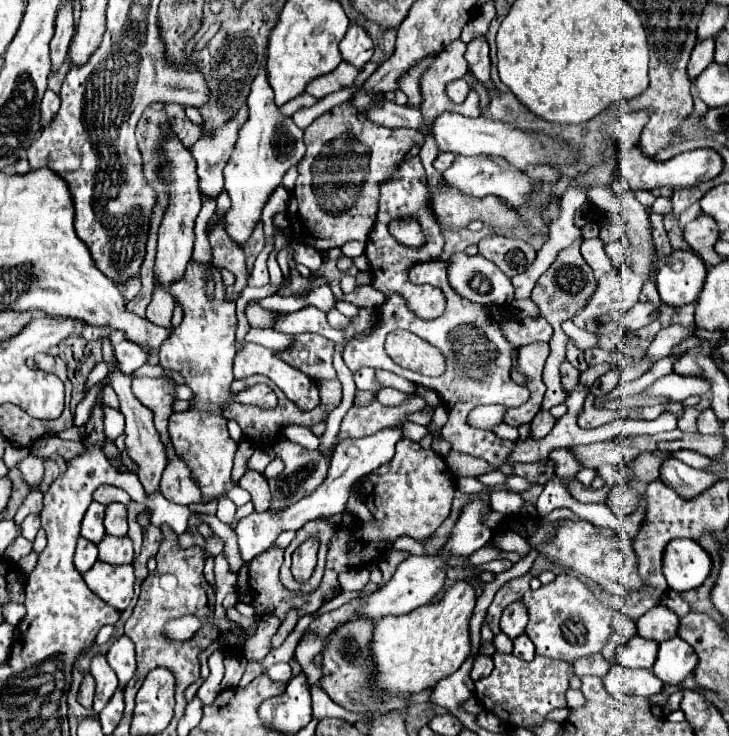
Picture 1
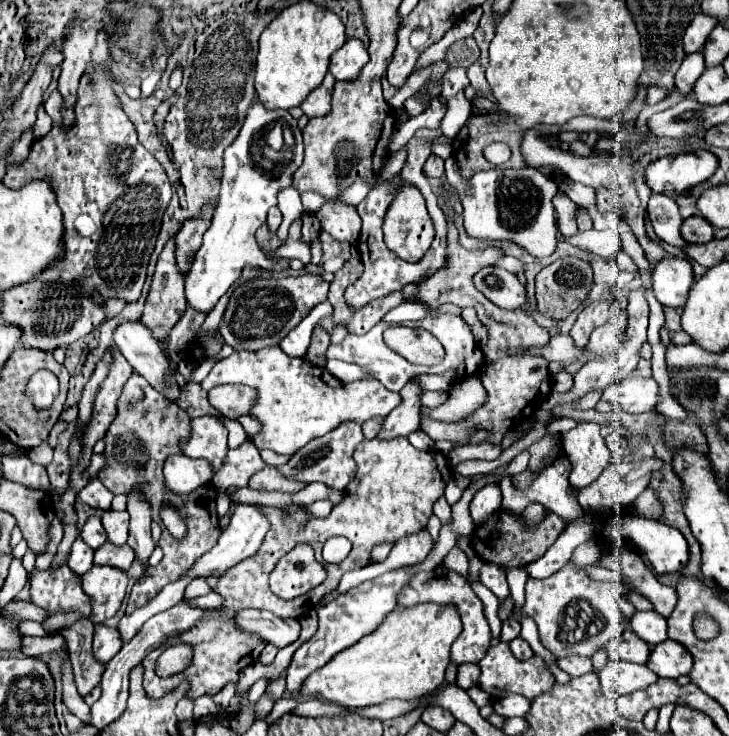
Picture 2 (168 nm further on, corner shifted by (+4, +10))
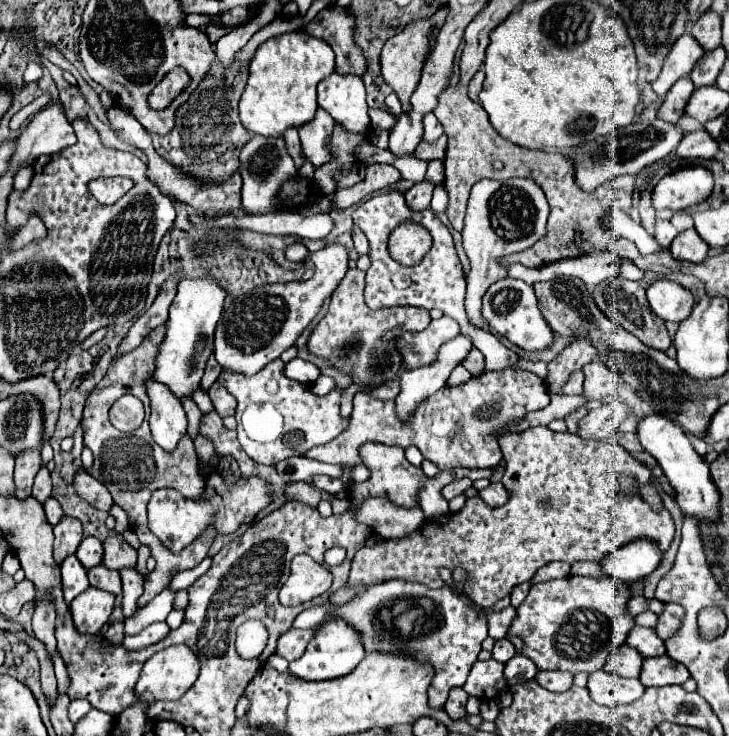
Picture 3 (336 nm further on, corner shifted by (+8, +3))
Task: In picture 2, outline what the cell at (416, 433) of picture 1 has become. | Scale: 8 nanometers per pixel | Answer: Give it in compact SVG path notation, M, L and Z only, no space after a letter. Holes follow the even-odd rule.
M414 431L408 435L408 441L416 447L416 449L432 449L434 441L424 433L424 431Z

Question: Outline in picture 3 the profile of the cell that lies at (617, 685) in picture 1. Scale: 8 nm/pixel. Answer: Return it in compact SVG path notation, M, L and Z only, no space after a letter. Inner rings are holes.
M604 670L594 672L588 678L586 688L596 704L602 704L608 708L630 704L636 698L640 698L646 690L640 684L640 680L636 680L636 678L620 678L620 676L608 674Z

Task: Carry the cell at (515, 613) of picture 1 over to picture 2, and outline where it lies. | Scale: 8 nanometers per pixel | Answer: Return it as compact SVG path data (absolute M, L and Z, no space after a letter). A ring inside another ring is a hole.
M508 617L506 621L502 621L502 633L500 633L502 641L510 643L518 635L520 635L520 623L514 617Z

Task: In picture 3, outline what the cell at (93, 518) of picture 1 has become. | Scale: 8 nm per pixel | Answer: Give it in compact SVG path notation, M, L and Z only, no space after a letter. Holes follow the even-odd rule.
M86 536L80 544L80 548L76 550L76 556L86 570L102 564L102 544L100 544L100 540Z

